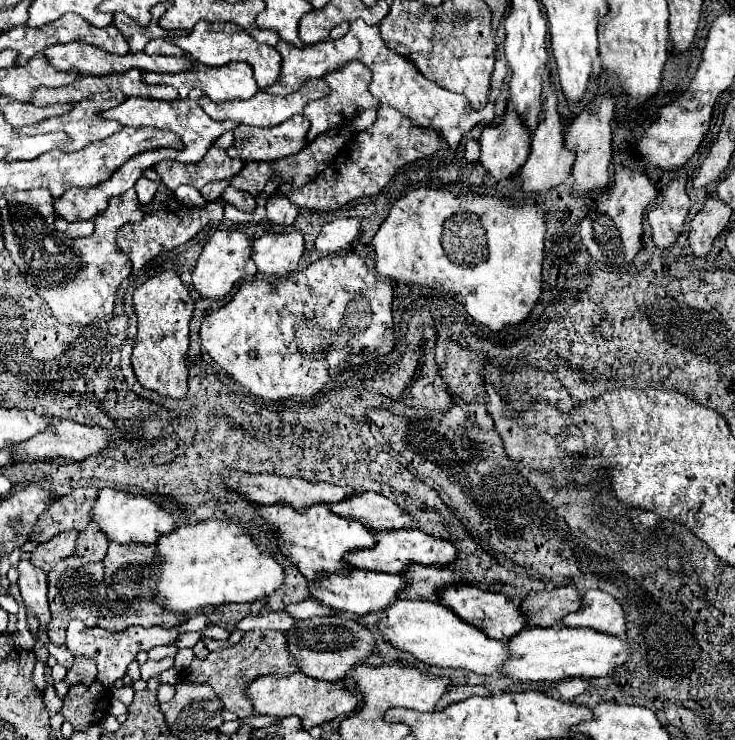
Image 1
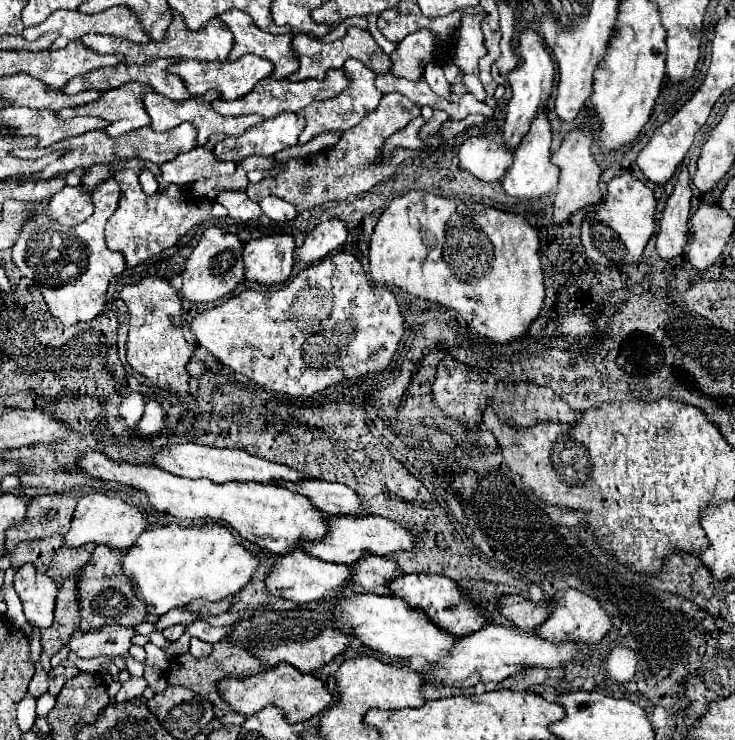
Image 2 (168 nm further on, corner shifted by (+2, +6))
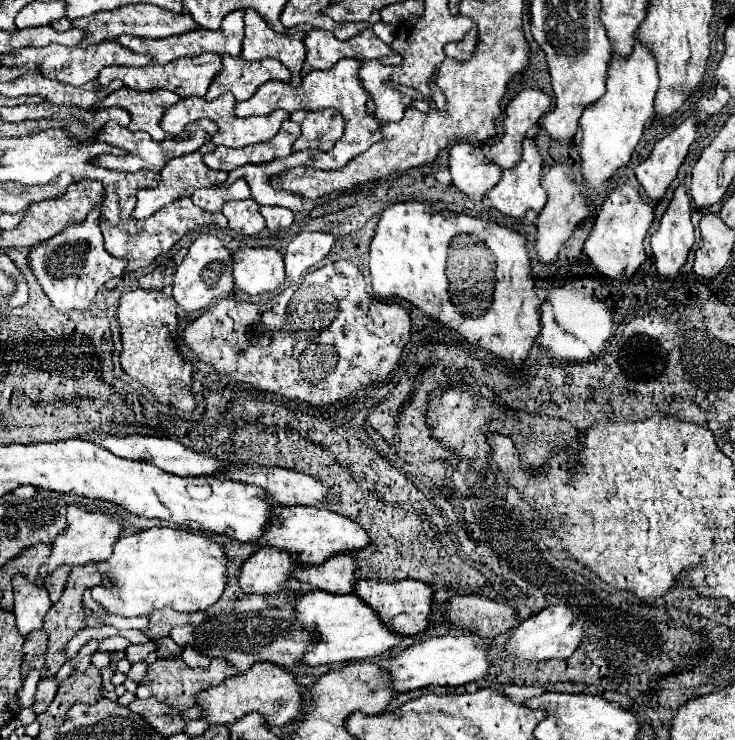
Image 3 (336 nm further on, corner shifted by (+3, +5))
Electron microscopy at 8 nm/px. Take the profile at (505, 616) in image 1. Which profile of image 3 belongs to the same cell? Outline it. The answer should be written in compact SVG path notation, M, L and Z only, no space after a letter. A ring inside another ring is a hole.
M359 580L355 586L355 594L369 604L379 618L389 624L395 632L405 636L415 636L431 628L433 614L433 586L421 580L395 580L395 582L379 582L379 580Z

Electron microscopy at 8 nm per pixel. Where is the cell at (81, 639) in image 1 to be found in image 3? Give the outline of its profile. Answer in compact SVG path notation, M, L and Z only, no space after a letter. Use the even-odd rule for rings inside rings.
M89 640L89 642L77 652L77 656L73 658L73 666L75 666L75 670L83 672L85 668L89 668L91 658L93 658L93 654L97 652L97 648L99 648L99 640Z

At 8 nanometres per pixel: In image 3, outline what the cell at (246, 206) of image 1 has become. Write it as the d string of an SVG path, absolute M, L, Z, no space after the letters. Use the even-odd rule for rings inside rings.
M253 198L247 200L233 200L225 204L223 214L229 220L229 228L237 234L259 234L265 228L265 220L259 212L259 204Z

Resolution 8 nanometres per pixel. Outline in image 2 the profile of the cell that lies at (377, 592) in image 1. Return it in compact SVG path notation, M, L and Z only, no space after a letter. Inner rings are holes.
M294 547L292 551L288 551L286 555L280 555L274 561L274 565L272 565L268 577L264 579L264 583L266 583L268 593L274 595L274 597L288 599L288 601L294 601L294 603L310 603L310 601L332 599L332 595L344 593L348 573L350 573L350 569L346 565L326 563L326 561L310 557L302 549Z

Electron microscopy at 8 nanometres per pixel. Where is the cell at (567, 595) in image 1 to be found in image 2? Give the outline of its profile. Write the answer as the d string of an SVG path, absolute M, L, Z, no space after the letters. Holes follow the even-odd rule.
M502 595L498 599L500 613L518 629L534 631L548 617L548 603L532 603L520 595Z

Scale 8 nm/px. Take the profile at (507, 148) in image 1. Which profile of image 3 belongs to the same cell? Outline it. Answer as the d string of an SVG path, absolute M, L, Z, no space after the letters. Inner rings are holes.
M469 142L453 144L449 152L449 170L453 176L453 186L471 198L487 196L497 180L501 180L501 168L493 162L485 162L481 146L473 148Z

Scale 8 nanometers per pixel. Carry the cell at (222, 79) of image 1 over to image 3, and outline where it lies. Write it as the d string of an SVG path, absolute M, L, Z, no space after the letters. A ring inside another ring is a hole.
M223 56L221 62L223 68L209 86L209 94L207 94L209 100L217 98L223 92L231 92L235 100L241 102L241 100L249 100L255 94L255 90L267 80L289 82L289 70L279 60L273 58L261 62L247 62L243 58Z

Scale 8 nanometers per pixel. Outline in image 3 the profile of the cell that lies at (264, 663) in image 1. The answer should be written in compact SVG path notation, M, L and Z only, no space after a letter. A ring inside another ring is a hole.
M159 658L157 662L149 664L149 670L147 670L147 678L143 680L145 686L151 688L153 696L159 700L159 702L165 702L177 710L187 710L191 706L195 706L195 700L197 700L197 692L205 690L205 688L211 688L211 686L219 686L223 684L229 674L231 674L231 666L227 660L221 660L221 658L213 658L211 660L211 666L209 668L189 668L181 658Z

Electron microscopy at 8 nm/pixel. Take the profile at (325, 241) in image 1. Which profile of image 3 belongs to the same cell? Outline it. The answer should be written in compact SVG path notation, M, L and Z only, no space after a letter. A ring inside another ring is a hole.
M301 232L297 234L285 254L285 274L289 278L299 278L303 276L307 270L311 270L315 264L319 264L329 250L335 244L335 236L333 234L325 234L325 232Z

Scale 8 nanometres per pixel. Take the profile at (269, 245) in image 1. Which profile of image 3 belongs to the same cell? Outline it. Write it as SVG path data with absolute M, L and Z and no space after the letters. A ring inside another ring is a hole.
M271 246L267 248L245 248L233 254L233 278L235 286L247 294L263 294L273 292L285 282L285 268L283 268L283 254Z

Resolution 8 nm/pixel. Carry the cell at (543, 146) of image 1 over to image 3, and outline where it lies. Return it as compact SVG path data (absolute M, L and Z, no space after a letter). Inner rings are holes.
M525 138L523 140L523 156L521 156L521 160L513 168L503 170L503 178L487 194L489 200L493 202L493 208L497 208L499 212L503 212L507 216L513 216L513 218L523 218L527 210L541 212L545 202L547 202L547 192L541 186L541 172L543 172L543 158L541 158L541 154L537 150L535 138Z

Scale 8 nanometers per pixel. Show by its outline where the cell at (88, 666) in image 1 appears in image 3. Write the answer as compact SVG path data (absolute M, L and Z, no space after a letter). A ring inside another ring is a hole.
M41 678L37 684L37 694L35 694L35 714L45 712L45 708L53 702L53 696L57 694L59 682L57 678Z

